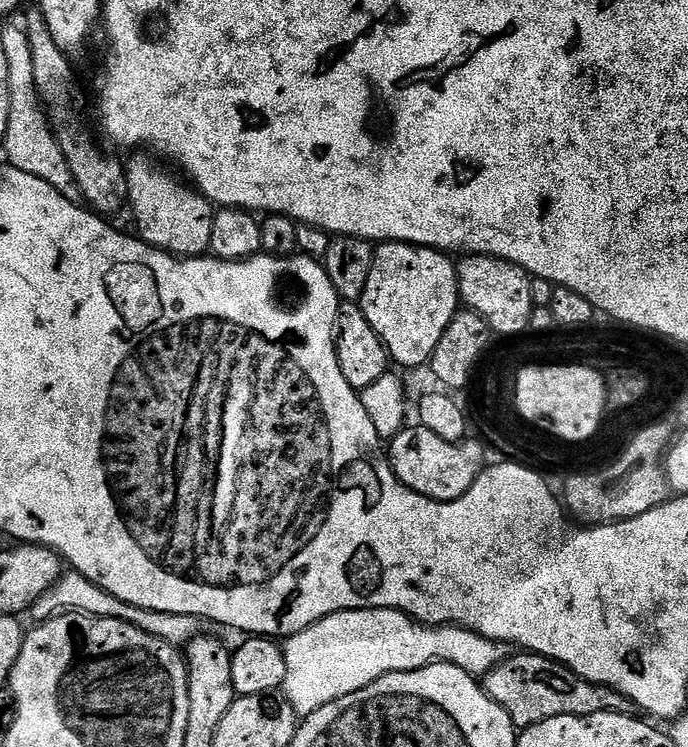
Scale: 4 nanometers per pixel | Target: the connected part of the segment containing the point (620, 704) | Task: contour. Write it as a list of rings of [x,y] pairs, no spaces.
[[[535,654],[520,655],[524,656],[505,659],[503,664],[488,672],[482,680],[482,687],[488,697],[498,702],[506,714],[510,714],[517,729],[523,730],[559,716],[593,716],[603,712],[630,716],[637,711],[636,703],[626,699],[621,692],[607,688],[604,684],[590,682],[557,660]]]

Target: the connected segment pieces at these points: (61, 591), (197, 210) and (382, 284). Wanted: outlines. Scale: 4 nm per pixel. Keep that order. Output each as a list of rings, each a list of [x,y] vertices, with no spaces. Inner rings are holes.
[[[75,570],[69,571],[69,573],[69,576],[67,573],[60,583],[47,592],[38,603],[32,605],[30,616],[33,616],[33,621],[50,620],[63,610],[64,612],[83,612],[85,616],[105,616],[111,620],[121,620],[127,624],[133,624],[134,627],[142,630],[147,636],[152,636],[156,640],[164,640],[173,646],[187,645],[188,641],[197,635],[197,617],[155,612],[155,610],[146,610],[133,604],[127,604],[118,598],[114,598],[114,594],[110,594],[100,585],[90,582],[87,576],[81,576]]]
[[[136,160],[126,168],[128,178],[127,203],[132,203],[136,224],[141,228],[139,239],[153,248],[161,248],[181,258],[200,258],[211,249],[212,231],[217,209],[204,193],[195,187],[187,188],[168,176],[160,168],[155,168],[148,160]]]
[[[381,243],[372,253],[370,278],[358,303],[395,363],[404,368],[427,365],[462,304],[453,257],[418,244]]]

